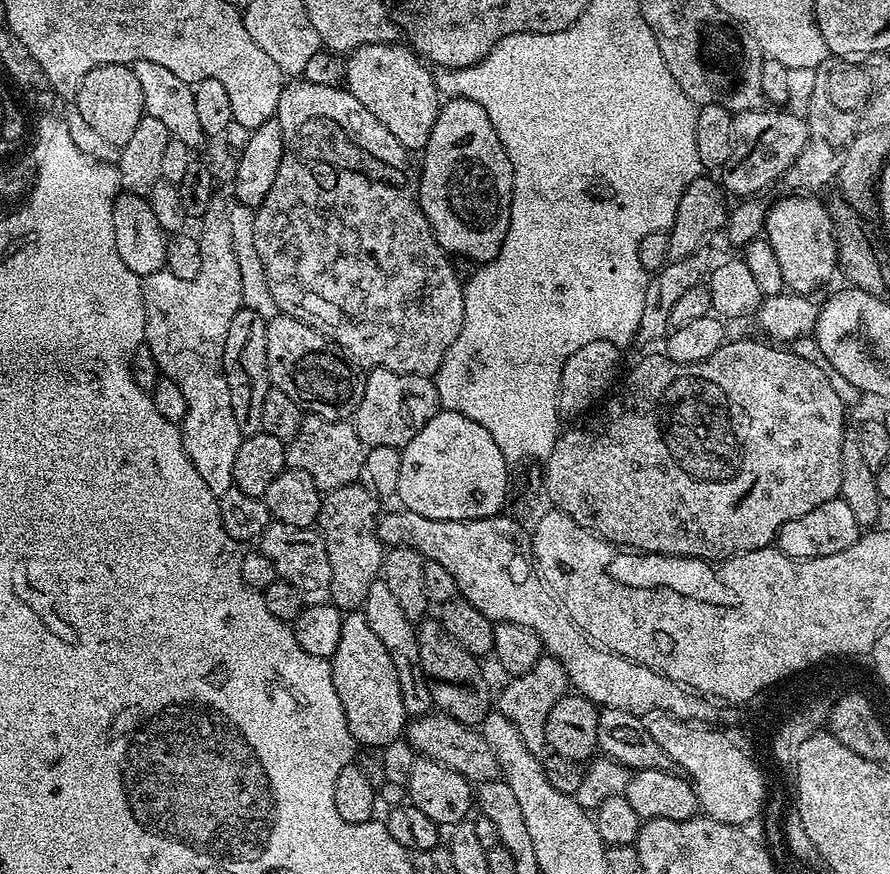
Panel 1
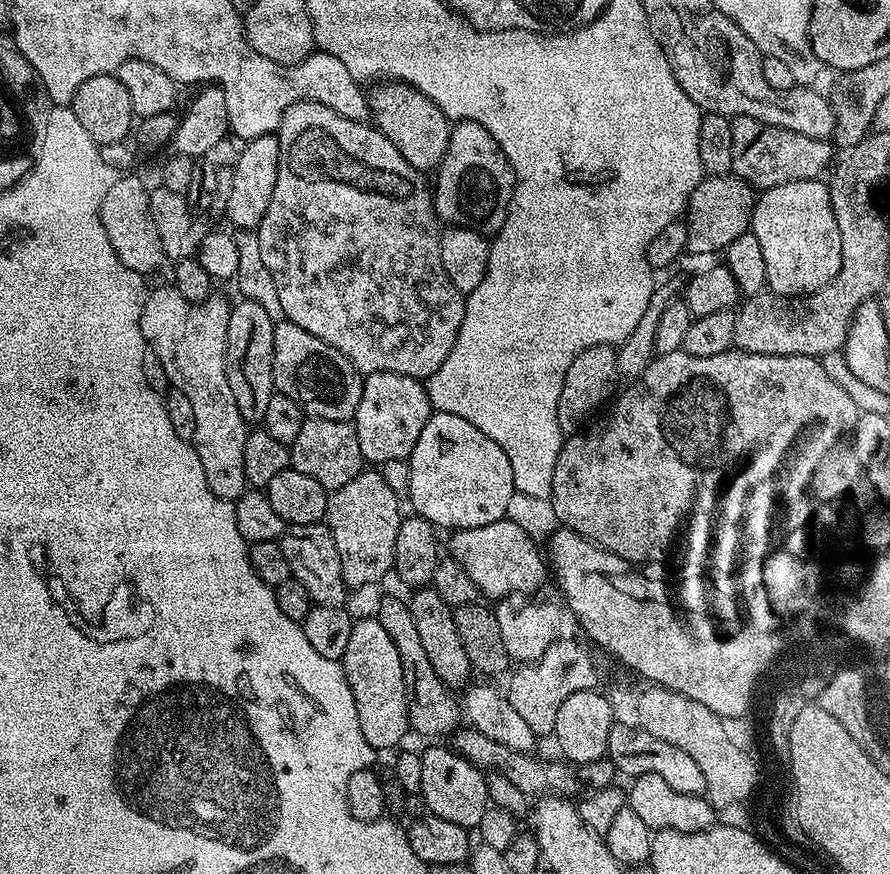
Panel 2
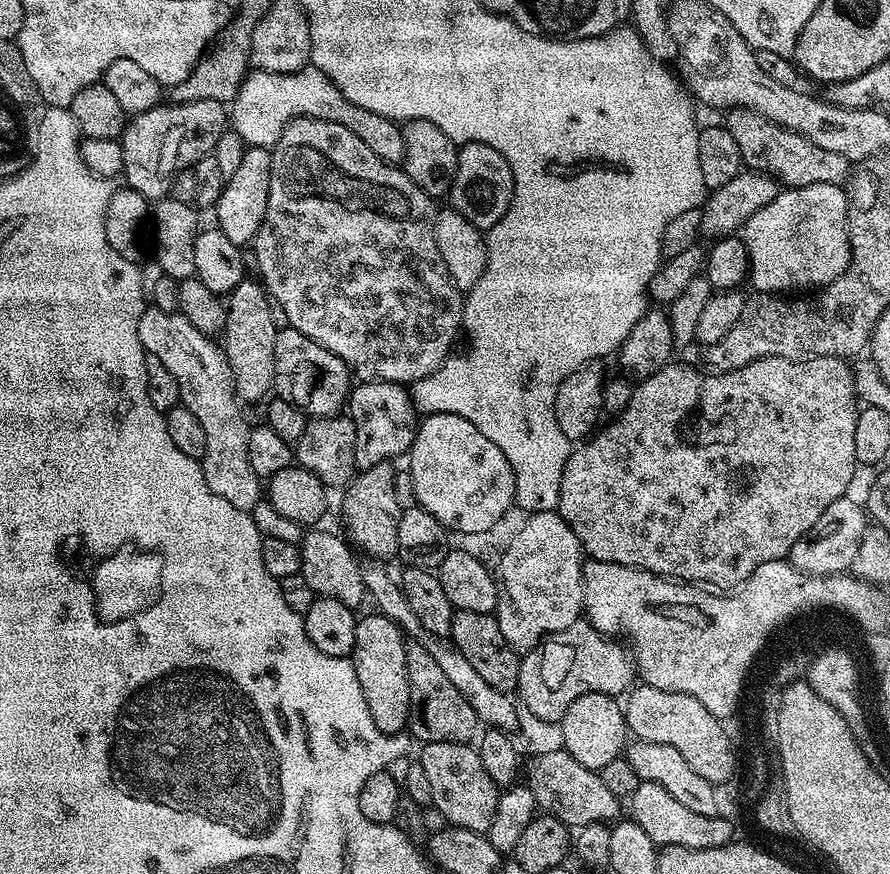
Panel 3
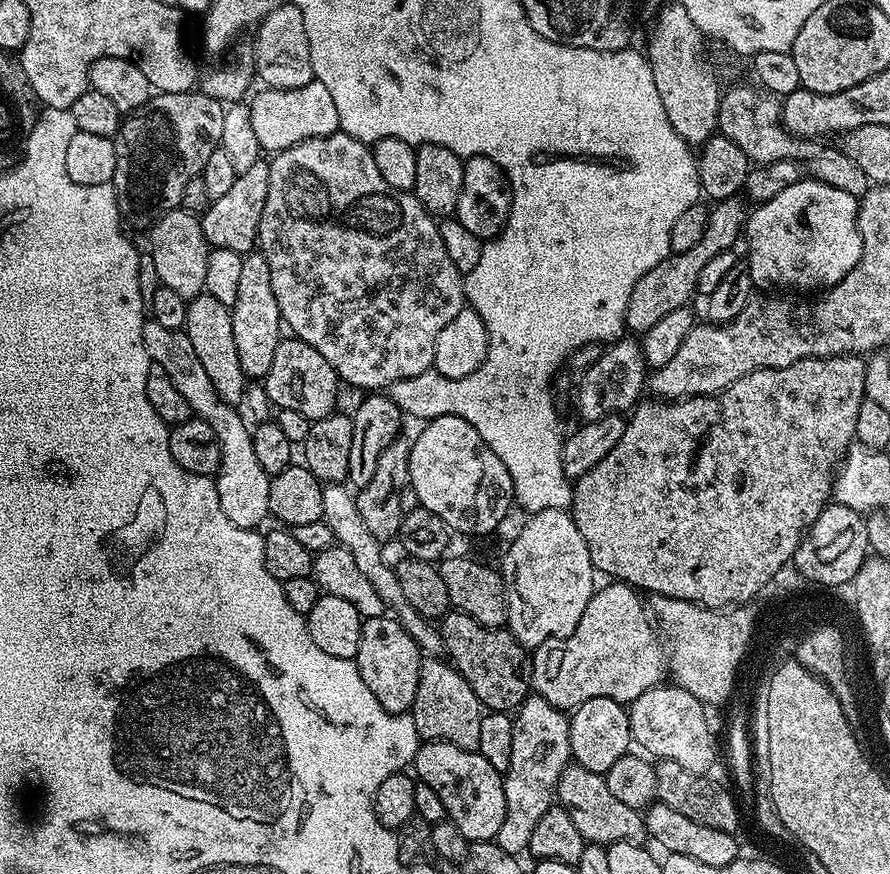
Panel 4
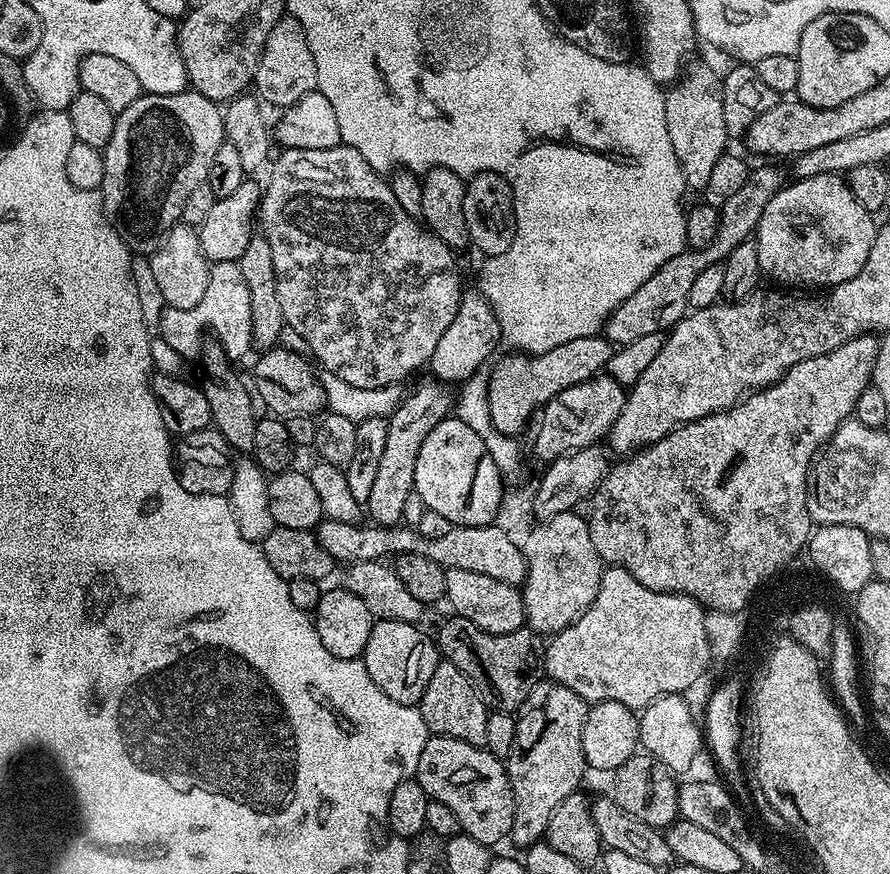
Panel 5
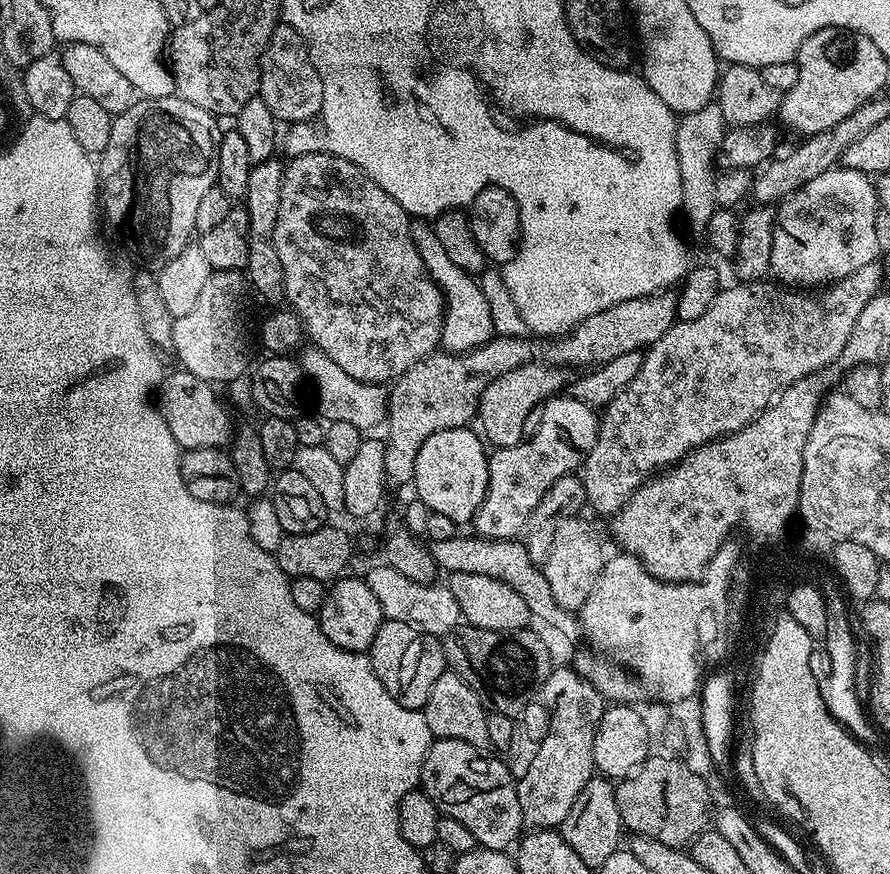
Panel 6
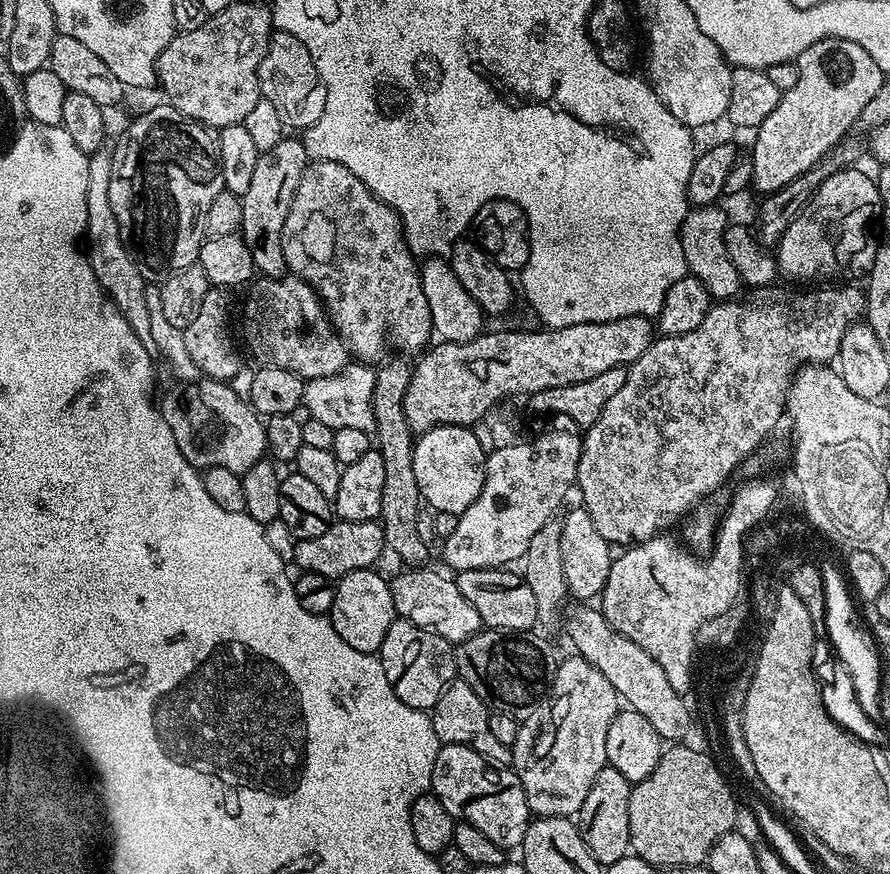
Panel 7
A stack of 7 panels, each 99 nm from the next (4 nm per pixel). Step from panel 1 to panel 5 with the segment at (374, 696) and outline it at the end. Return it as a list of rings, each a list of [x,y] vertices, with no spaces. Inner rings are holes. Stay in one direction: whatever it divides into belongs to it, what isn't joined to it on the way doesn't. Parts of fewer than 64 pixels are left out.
[[[377,619],[364,647],[362,659],[370,678],[374,678],[374,686],[399,704],[419,705],[426,686],[430,686],[430,677],[442,660],[435,639],[423,636],[420,630],[415,624]]]

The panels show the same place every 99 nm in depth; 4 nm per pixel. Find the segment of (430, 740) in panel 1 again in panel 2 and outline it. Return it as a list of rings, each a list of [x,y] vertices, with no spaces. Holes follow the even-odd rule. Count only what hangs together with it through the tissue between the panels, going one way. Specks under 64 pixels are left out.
[[[461,727],[451,737],[451,740],[450,744],[454,751],[462,758],[469,760],[474,767],[502,773],[509,782],[514,782],[514,786],[518,786],[518,790],[522,790],[522,794],[530,798],[539,798],[549,794],[568,798],[573,795],[571,792],[578,788],[577,777],[567,763],[547,764],[546,761],[539,760],[536,754],[516,752],[502,742],[494,742],[494,738],[486,738],[486,734],[482,734],[477,728]]]

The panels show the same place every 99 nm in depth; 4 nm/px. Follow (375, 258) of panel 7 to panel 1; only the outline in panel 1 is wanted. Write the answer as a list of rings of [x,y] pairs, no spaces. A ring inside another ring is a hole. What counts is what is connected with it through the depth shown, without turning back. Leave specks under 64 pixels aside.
[[[303,78],[289,79],[278,98],[274,119],[282,126],[282,166],[278,166],[278,178],[274,178],[270,194],[266,194],[259,208],[255,209],[253,220],[254,246],[257,247],[270,294],[279,311],[290,318],[298,318],[298,322],[310,326],[315,332],[321,332],[361,369],[385,368],[398,374],[435,377],[446,358],[446,350],[454,346],[454,338],[458,338],[462,330],[464,285],[461,277],[456,277],[452,269],[453,261],[449,253],[434,238],[430,222],[426,222],[426,214],[422,214],[418,172],[414,164],[408,161],[409,149],[404,148],[398,138],[394,138],[394,134],[390,134],[390,130],[386,130],[386,126],[382,126],[382,122],[378,122],[378,118],[374,118],[374,114],[370,114],[370,110],[366,110],[366,106],[362,106],[362,102],[358,102],[358,98],[354,98],[354,94],[350,94],[344,86],[322,86]]]

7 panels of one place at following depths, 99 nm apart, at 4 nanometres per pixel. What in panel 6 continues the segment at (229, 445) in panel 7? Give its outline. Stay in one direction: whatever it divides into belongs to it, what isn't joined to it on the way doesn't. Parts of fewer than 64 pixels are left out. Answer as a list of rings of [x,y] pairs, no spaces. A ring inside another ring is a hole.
[[[183,370],[169,371],[161,379],[158,389],[158,407],[170,434],[180,443],[181,449],[224,448],[233,439],[234,423],[228,417],[222,401],[216,397],[217,390],[211,383]]]

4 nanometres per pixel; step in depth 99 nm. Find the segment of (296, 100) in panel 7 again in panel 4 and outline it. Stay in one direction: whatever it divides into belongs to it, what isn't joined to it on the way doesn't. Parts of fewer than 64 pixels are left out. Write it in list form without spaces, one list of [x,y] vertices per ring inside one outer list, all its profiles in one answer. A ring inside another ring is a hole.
[[[290,2],[278,6],[255,29],[256,40],[252,44],[255,75],[261,85],[270,88],[292,90],[306,86],[314,78],[310,62],[310,42],[306,42],[306,22],[302,22],[302,10]]]

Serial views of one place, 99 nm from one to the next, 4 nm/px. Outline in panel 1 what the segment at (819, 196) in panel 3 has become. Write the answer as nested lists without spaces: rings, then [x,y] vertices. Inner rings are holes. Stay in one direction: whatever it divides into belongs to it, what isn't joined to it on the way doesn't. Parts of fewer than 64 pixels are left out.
[[[788,194],[785,200],[769,207],[764,222],[768,245],[778,258],[782,270],[784,287],[792,294],[812,294],[823,280],[828,280],[838,268],[836,258],[836,233],[828,209],[816,201],[812,194]]]

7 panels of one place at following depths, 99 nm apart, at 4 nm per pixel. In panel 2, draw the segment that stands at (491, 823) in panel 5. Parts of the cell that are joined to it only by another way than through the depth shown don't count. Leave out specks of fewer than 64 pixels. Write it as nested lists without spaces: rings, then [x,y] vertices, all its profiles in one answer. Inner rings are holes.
[[[451,747],[428,748],[420,752],[422,758],[422,786],[418,793],[427,811],[438,818],[446,818],[446,822],[454,822],[458,826],[469,830],[479,829],[482,814],[490,807],[488,799],[488,782],[485,773],[474,767],[466,758],[462,758]]]

